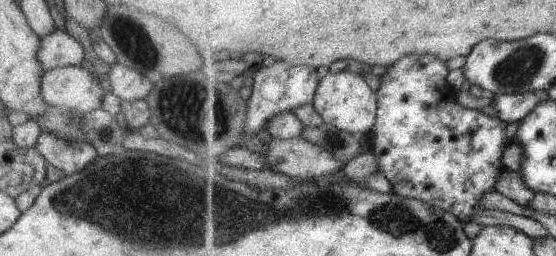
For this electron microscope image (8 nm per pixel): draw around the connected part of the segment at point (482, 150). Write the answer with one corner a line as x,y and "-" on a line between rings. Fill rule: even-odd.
407,55
405,59
399,59
397,65
387,68
387,71
381,76
382,86
376,91
379,99
379,107
375,125
372,127
374,133
373,145
371,149
377,154
380,171
386,176
391,183
393,191
406,198
415,198
426,201
435,207
444,209
453,215
456,215
463,223
470,222
472,216
476,215
476,211
481,209
479,199
491,191
496,191
496,185
500,175
505,171
503,166
503,151
507,149
507,145
511,141
507,140
507,122
498,117
486,115
481,110
474,110
463,107
457,102
457,87
453,87
453,83
449,83
449,63
445,60
435,57
435,55

